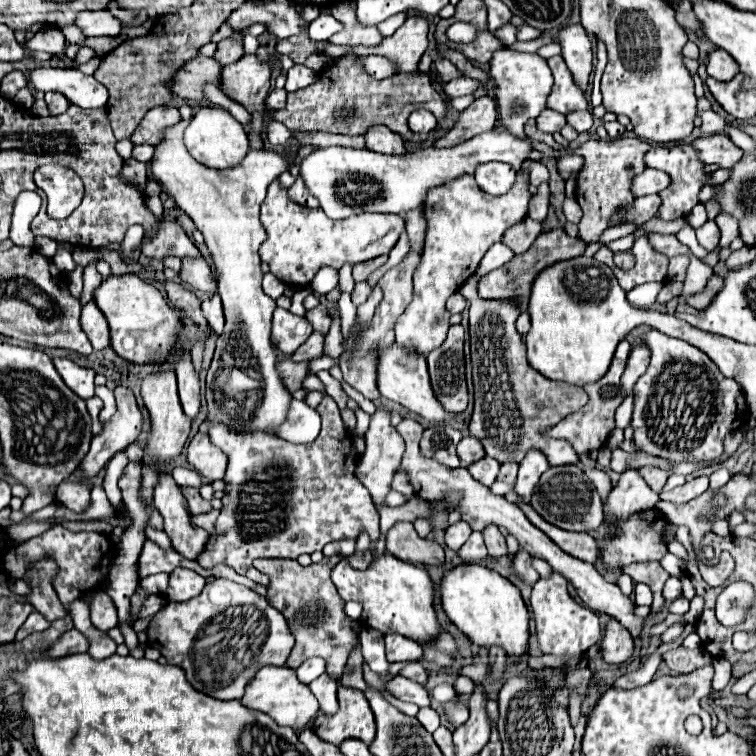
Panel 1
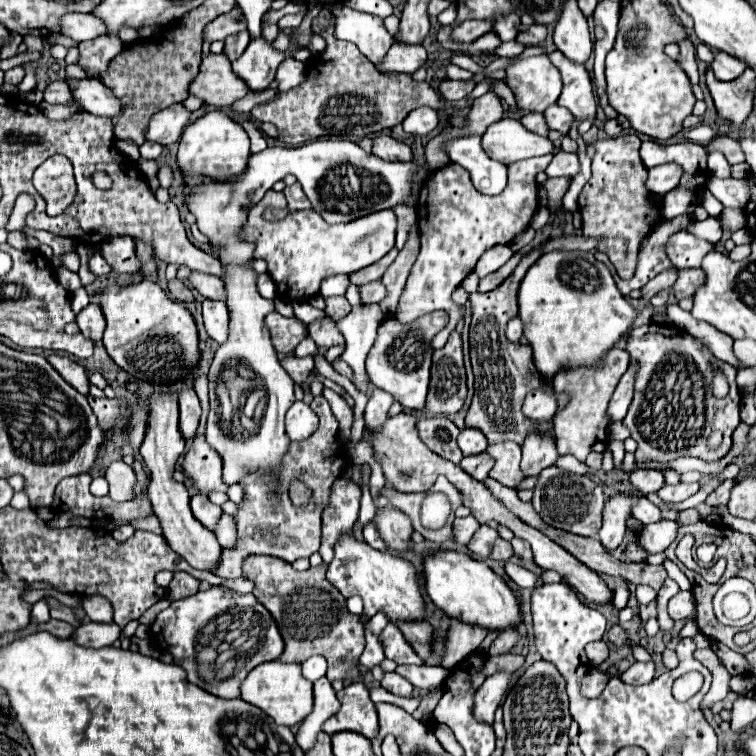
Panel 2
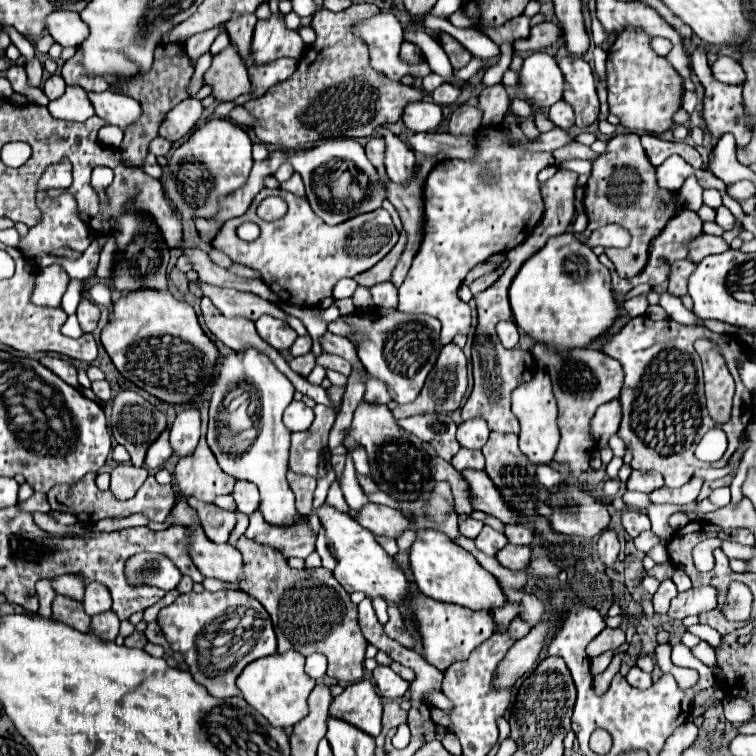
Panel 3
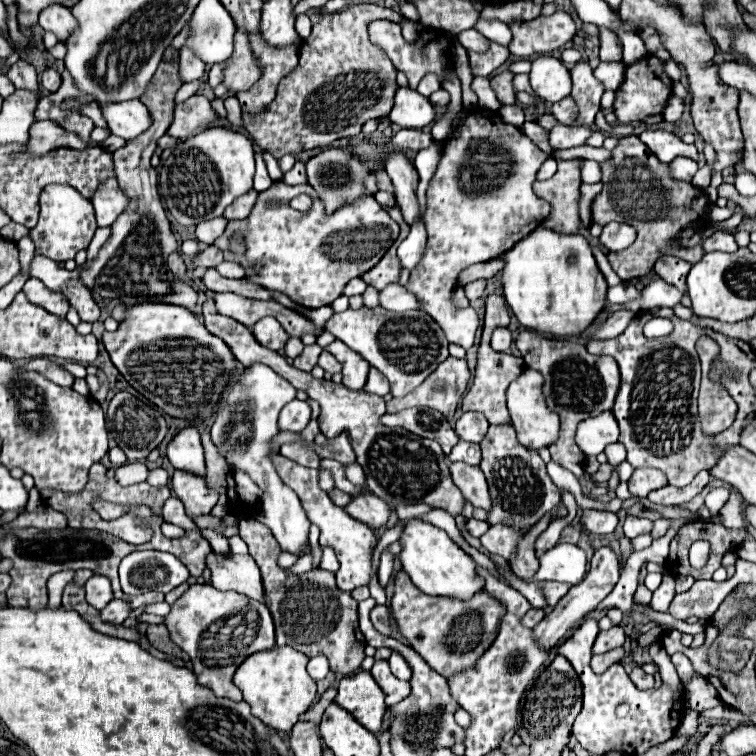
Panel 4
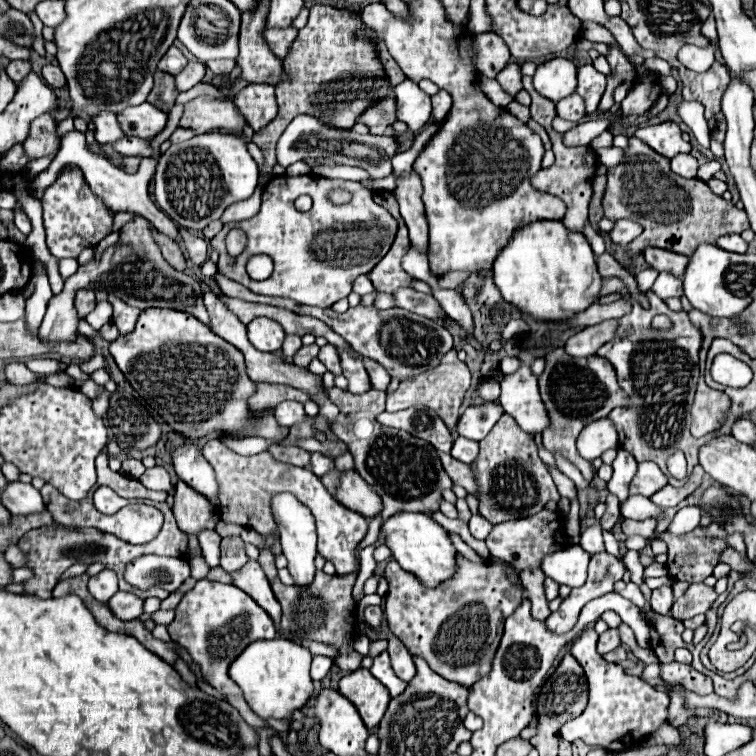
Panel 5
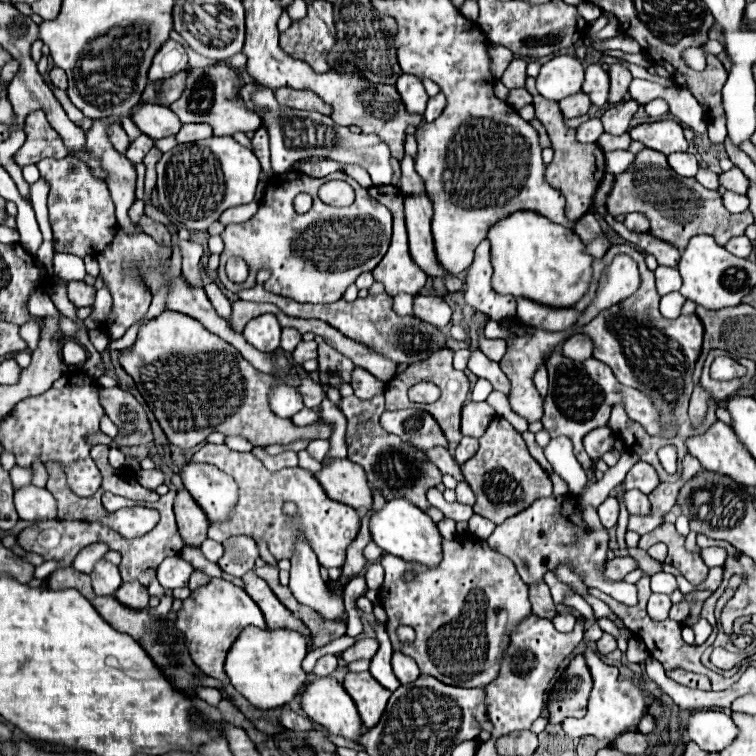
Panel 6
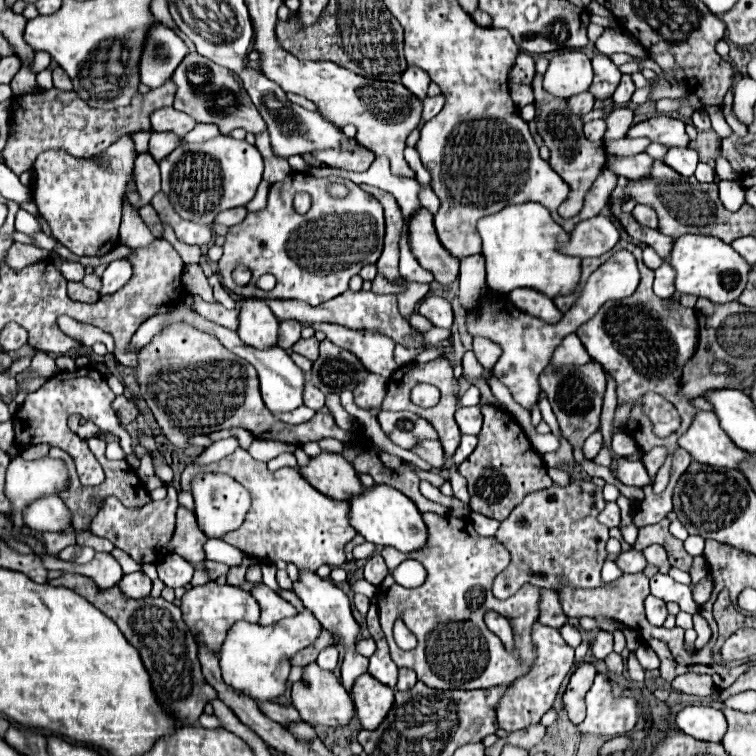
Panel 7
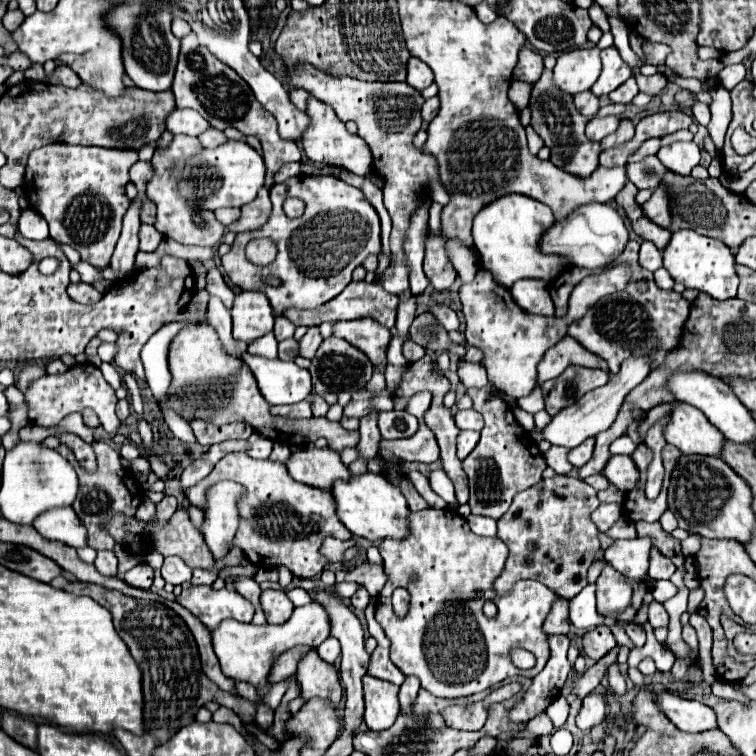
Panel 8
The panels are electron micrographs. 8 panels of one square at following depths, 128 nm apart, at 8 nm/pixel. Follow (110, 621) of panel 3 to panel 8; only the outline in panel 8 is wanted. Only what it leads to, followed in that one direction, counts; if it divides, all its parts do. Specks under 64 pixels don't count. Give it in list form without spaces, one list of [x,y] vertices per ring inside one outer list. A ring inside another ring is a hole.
[[[138,564],[124,574],[124,582],[136,588],[142,588],[142,590],[150,590],[152,578],[154,578],[154,568],[148,564]]]

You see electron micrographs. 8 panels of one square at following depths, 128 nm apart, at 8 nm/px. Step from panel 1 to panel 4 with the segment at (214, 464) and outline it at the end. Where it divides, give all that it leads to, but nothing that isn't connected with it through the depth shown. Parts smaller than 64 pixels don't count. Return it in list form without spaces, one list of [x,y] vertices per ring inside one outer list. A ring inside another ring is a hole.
[[[176,470],[172,476],[172,490],[182,500],[190,518],[208,516],[218,502],[218,494],[214,490],[208,490],[204,480],[180,470]]]

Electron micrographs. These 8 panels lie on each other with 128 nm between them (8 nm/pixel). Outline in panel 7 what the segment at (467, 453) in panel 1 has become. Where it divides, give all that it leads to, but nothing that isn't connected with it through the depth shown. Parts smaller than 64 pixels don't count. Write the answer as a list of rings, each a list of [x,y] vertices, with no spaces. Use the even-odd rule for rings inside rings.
[[[478,406],[458,408],[458,410],[456,410],[456,422],[458,422],[462,434],[472,434],[472,436],[476,436],[476,434],[480,432],[480,426],[482,426],[480,408],[478,408]]]

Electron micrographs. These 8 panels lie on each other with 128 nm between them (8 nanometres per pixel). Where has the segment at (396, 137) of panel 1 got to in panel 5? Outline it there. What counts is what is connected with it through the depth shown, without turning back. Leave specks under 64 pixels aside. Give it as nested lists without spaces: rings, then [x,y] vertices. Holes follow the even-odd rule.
[[[416,172],[400,176],[394,194],[400,204],[400,214],[410,230],[412,246],[426,254],[428,252],[428,222],[426,222],[426,212],[422,204],[420,176]]]

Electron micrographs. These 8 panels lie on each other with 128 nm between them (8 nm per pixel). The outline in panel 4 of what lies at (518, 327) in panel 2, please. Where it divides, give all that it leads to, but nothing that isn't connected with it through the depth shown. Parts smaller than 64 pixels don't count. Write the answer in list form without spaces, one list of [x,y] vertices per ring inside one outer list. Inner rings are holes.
[[[496,328],[494,334],[492,334],[492,348],[496,352],[504,352],[508,350],[512,344],[512,334],[508,328]]]

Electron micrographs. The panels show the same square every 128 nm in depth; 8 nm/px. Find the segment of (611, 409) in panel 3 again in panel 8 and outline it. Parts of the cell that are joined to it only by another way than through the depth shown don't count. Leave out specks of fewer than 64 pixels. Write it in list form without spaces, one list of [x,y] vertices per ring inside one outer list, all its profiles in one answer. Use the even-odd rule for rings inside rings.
[[[588,438],[588,440],[584,440],[580,446],[576,446],[576,450],[570,450],[570,452],[568,452],[568,462],[570,462],[574,468],[580,468],[580,466],[584,466],[584,464],[590,460],[592,450],[594,450],[594,438]]]

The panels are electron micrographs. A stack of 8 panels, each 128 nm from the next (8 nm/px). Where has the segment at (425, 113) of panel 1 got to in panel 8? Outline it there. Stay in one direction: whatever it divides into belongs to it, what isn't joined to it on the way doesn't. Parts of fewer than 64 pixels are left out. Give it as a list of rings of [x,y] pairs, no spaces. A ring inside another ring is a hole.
[[[410,58],[408,60],[408,80],[406,80],[412,88],[416,90],[424,90],[426,86],[430,86],[434,82],[434,76],[432,76],[432,70],[420,62],[418,58]]]

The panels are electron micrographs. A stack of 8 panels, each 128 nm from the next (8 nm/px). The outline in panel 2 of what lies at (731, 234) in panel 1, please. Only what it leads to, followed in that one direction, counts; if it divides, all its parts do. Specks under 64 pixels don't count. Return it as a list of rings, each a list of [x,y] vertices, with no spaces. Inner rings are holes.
[[[724,208],[722,210],[722,222],[732,232],[736,232],[738,228],[746,228],[746,214],[744,214],[744,210],[738,210],[738,208]]]

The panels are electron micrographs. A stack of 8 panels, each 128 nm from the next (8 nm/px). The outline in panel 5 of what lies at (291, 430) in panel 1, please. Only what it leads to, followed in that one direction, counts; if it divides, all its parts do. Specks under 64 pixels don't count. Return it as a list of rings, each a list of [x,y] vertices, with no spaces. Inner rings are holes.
[[[284,400],[280,402],[276,408],[274,408],[274,414],[276,414],[276,420],[280,426],[292,426],[296,424],[300,418],[304,418],[304,406],[300,402],[294,402],[294,400]]]

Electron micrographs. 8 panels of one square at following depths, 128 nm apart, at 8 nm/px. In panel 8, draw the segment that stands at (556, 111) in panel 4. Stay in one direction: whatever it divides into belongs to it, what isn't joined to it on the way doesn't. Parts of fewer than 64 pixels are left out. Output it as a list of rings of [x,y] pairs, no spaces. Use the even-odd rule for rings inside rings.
[[[590,90],[576,94],[576,96],[574,96],[574,104],[576,104],[578,112],[584,114],[586,118],[594,118],[596,112],[600,110],[600,100],[598,100],[598,96],[594,96]]]

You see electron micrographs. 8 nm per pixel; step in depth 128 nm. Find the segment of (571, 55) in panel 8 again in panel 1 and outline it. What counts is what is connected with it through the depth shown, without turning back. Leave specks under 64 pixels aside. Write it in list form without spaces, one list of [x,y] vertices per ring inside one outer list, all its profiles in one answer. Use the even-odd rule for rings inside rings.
[[[502,48],[490,60],[490,76],[492,76],[494,88],[496,88],[496,106],[498,106],[498,126],[496,126],[496,130],[504,130],[506,128],[506,130],[512,130],[512,134],[520,134],[520,138],[526,138],[524,122],[528,118],[536,118],[546,108],[548,94],[552,92],[552,86],[554,86],[552,70],[548,68],[546,60],[540,58],[538,54],[520,54],[516,50]]]

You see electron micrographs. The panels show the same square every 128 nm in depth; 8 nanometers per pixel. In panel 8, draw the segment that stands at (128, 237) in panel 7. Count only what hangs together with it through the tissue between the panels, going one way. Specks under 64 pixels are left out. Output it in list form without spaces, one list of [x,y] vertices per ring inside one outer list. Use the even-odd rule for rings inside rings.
[[[142,224],[140,226],[140,250],[142,252],[154,252],[158,248],[158,244],[162,242],[162,234],[156,232],[154,226],[148,226],[148,224]]]

